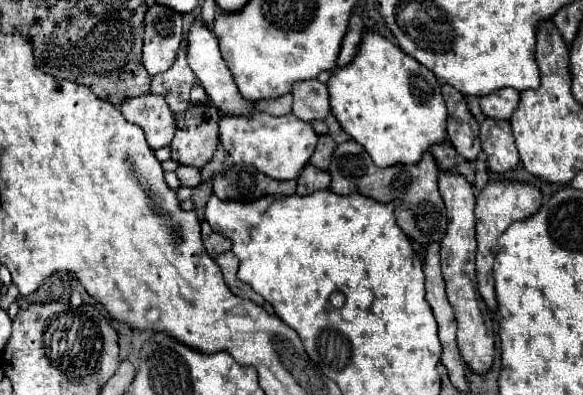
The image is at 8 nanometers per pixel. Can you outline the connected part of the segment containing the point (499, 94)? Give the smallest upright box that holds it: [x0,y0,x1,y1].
[479,88,519,120]

